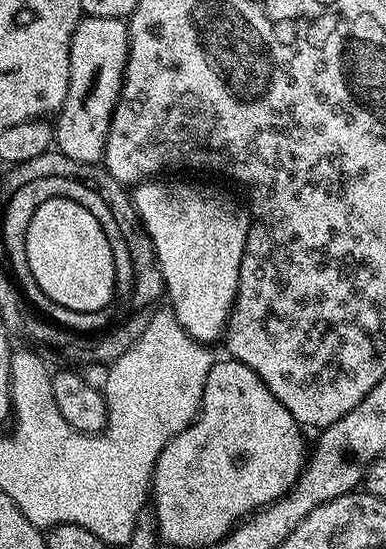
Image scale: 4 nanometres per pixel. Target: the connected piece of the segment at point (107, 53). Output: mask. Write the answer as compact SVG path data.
M85 16L73 29L73 39L69 45L69 87L65 102L55 118L55 146L65 156L89 163L100 163L104 159L107 132L111 128L111 116L121 95L128 59L129 28L122 19Z

